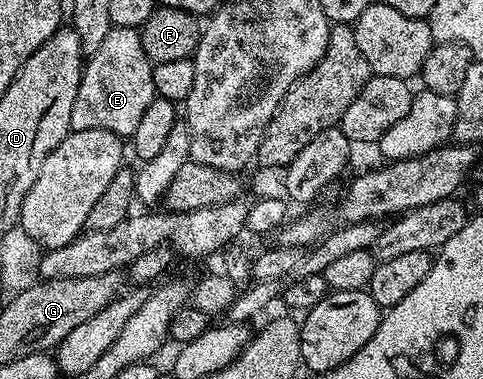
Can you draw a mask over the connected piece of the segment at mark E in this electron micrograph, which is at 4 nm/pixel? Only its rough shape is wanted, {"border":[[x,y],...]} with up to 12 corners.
{"border":[[135,27],[87,56],[71,130],[130,137],[157,98]]}

